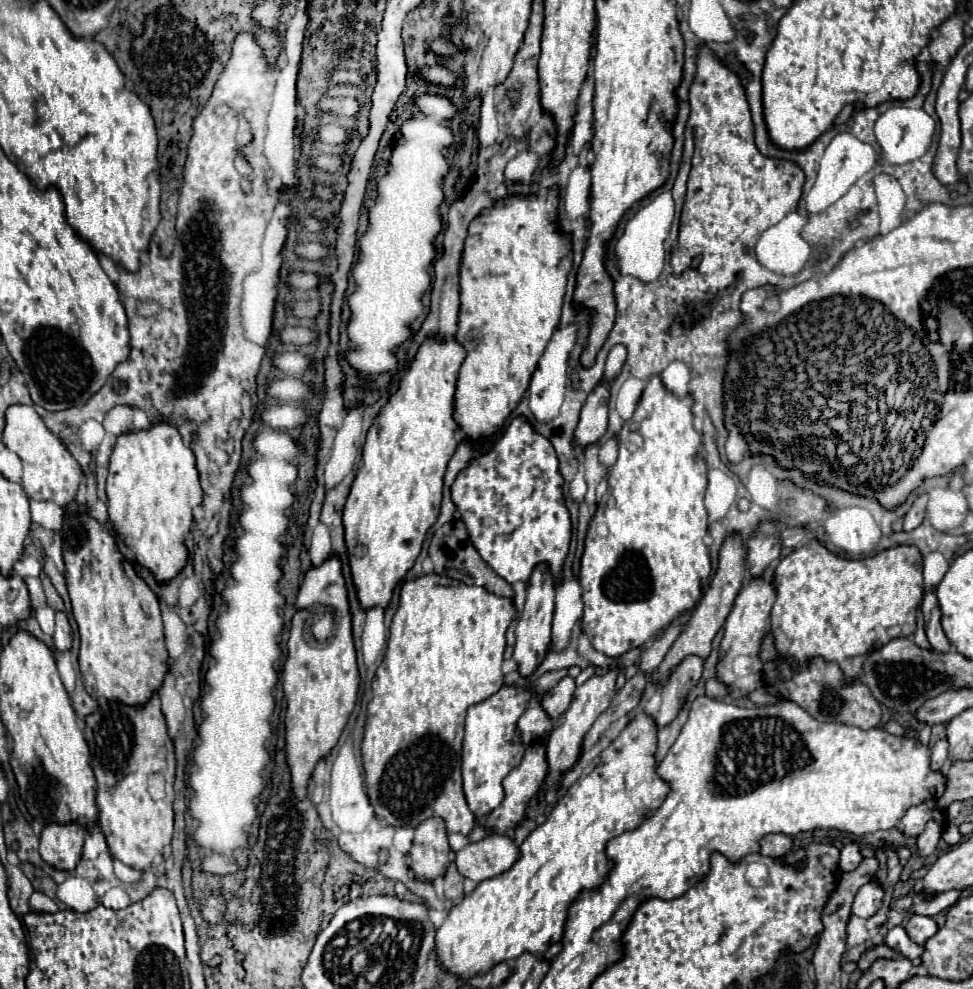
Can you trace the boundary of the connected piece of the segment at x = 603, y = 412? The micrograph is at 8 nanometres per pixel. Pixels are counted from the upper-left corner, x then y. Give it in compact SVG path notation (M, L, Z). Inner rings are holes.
M596 387L580 413L580 423L576 425L576 445L582 449L600 441L608 431L608 399L610 391L606 387Z

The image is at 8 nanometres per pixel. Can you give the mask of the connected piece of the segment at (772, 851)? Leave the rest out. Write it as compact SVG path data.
M766 835L760 841L760 853L766 857L782 857L792 849L792 839L786 835Z

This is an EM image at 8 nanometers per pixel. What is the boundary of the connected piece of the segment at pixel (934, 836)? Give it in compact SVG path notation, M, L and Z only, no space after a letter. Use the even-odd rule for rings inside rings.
M930 821L928 827L926 827L926 831L918 837L918 843L916 843L918 855L920 855L920 857L932 855L932 853L936 851L936 845L938 845L940 835L942 835L942 827L940 827L936 821Z

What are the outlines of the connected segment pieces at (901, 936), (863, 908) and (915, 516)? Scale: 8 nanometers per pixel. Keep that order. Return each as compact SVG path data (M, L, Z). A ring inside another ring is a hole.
M892 927L892 929L888 931L884 943L886 943L888 947L892 947L894 951L898 951L900 955L908 957L910 961L916 961L916 959L922 955L922 951L924 951L922 945L916 945L914 941L910 941L910 937L908 937L906 931L904 931L904 927Z
M876 881L866 883L856 893L856 899L854 899L854 905L852 905L852 913L856 917L870 919L882 907L882 897L884 897L884 891L882 891L882 887Z
M920 495L920 497L914 501L912 509L910 509L910 511L906 513L906 517L904 517L904 531L912 531L912 529L916 529L916 527L924 521L926 501L928 501L928 495Z

